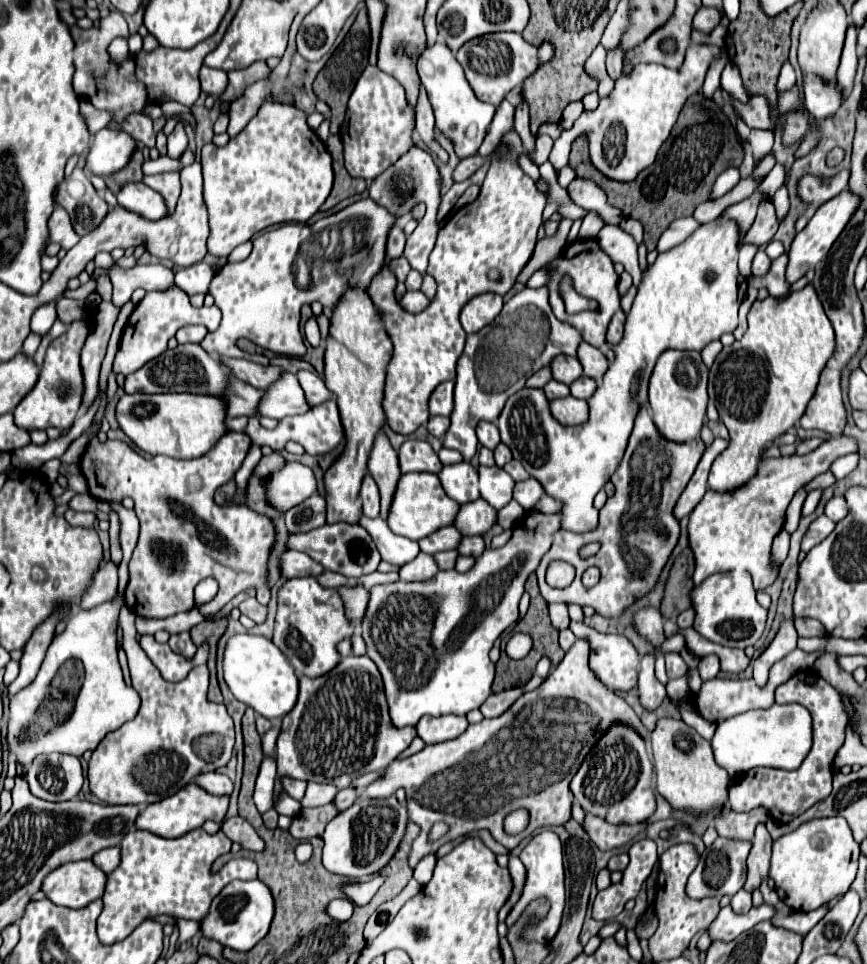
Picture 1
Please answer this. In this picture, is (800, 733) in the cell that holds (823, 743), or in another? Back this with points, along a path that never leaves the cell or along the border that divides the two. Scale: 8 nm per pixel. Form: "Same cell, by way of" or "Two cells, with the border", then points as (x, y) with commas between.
Two cells, with the border (775, 703), (798, 703), (804, 705), (806, 707), (806, 710), (810, 712), (812, 717), (813, 734)

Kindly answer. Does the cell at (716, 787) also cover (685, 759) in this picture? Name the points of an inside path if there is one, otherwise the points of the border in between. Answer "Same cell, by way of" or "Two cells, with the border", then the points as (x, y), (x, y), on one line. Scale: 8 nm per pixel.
Same cell, by way of (697, 779)

